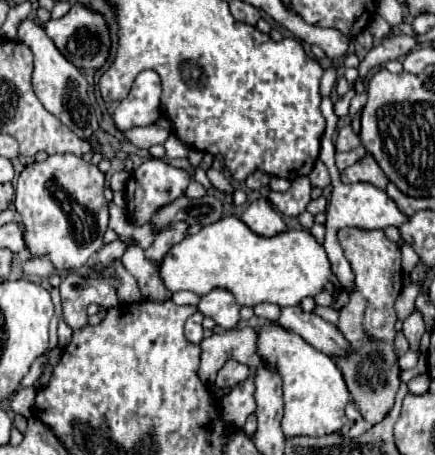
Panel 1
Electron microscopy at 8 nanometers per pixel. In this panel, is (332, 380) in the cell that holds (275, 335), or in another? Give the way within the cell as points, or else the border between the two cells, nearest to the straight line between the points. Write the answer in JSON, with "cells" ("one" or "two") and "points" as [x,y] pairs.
{"cells":"one","points":[[301,354]]}

